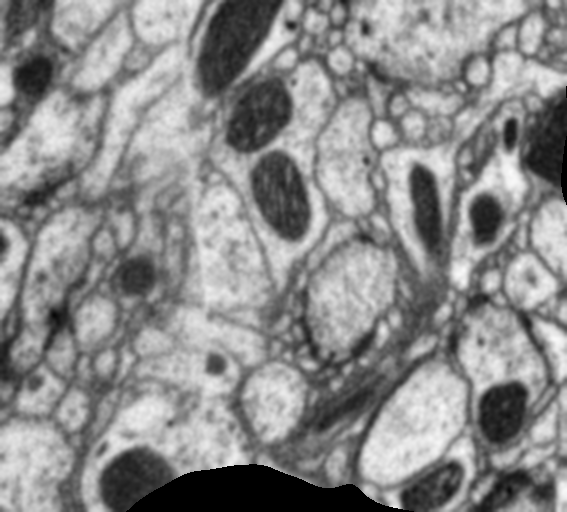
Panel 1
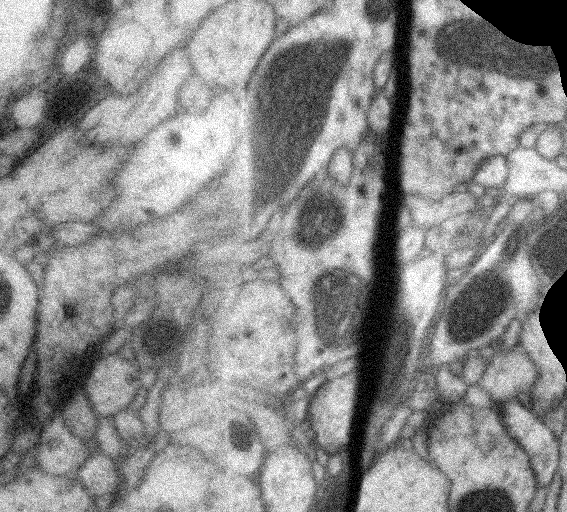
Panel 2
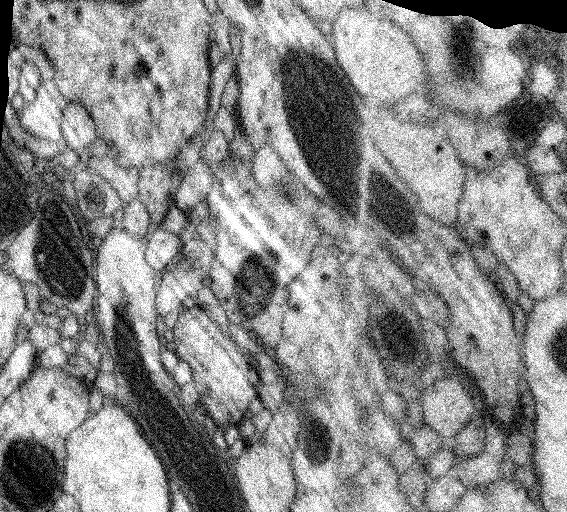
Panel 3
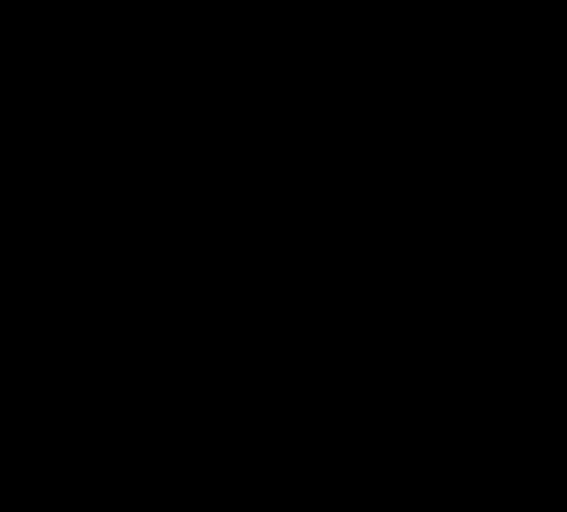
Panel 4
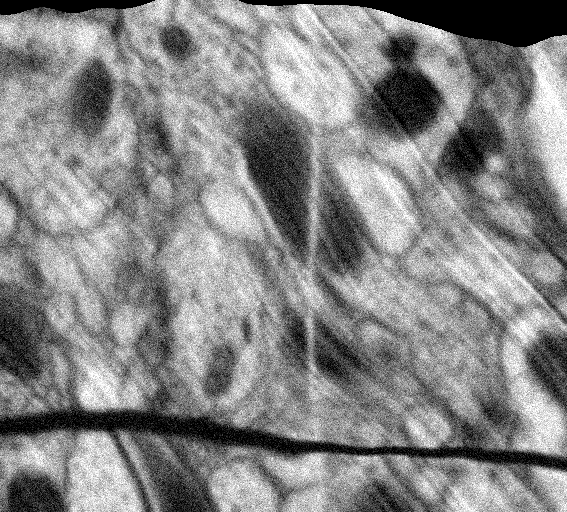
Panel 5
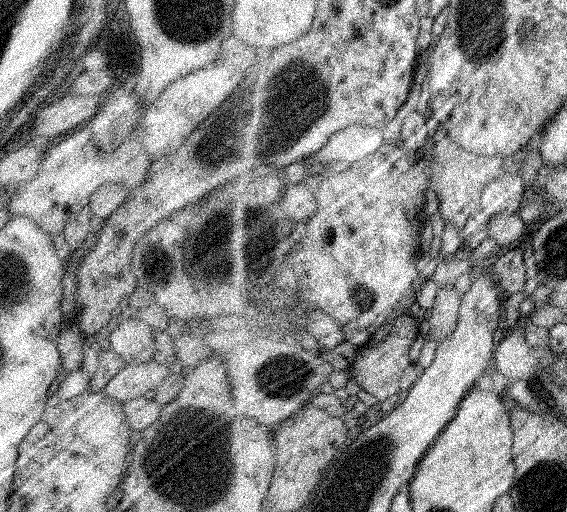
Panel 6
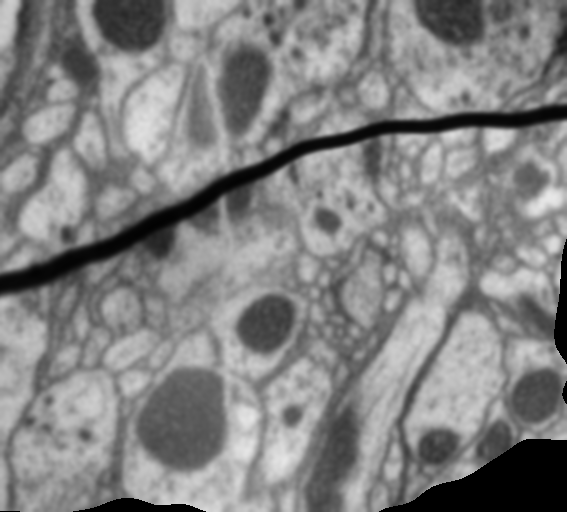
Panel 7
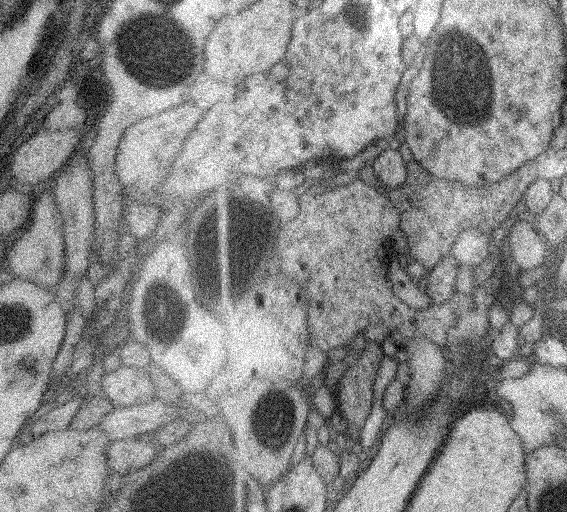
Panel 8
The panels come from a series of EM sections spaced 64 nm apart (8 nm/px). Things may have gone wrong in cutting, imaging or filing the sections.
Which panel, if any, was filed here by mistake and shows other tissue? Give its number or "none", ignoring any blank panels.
none

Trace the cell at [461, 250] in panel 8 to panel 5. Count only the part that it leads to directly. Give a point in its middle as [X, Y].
[60, 272]

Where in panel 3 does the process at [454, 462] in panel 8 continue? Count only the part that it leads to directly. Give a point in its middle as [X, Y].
[106, 465]

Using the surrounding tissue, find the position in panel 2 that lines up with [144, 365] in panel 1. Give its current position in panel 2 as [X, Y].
[168, 434]

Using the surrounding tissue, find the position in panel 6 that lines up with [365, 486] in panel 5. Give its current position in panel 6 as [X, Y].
[199, 416]

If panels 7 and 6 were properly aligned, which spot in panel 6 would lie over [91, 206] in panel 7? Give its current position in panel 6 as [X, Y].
[88, 201]

